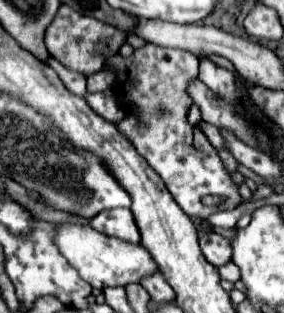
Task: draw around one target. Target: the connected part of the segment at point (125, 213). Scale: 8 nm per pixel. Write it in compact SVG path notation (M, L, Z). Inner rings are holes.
M112 208L112 210L102 210L102 214L94 216L90 220L90 226L94 230L100 230L106 236L114 236L126 242L140 242L140 230L134 222L132 210L130 208Z

